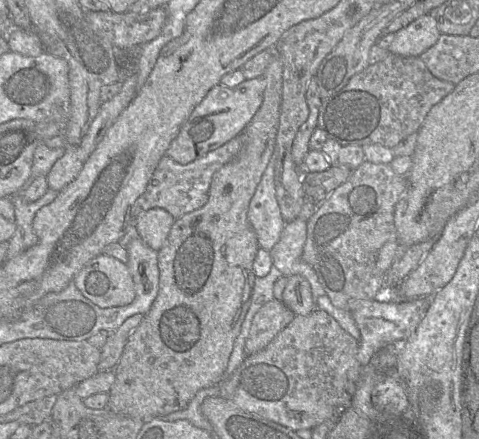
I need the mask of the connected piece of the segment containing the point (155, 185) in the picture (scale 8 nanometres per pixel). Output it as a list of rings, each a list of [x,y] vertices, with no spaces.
[[[240,135],[204,156],[182,165],[165,155],[160,160],[145,192],[133,207],[133,218],[152,208],[162,208],[175,219],[203,207],[209,199],[209,190],[214,174],[224,165],[239,156],[242,150]]]

